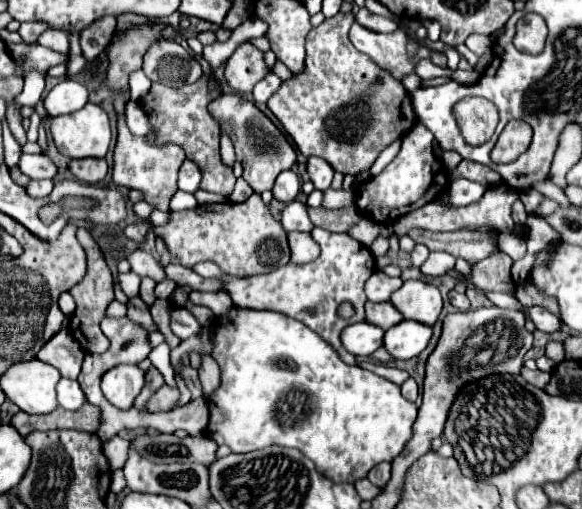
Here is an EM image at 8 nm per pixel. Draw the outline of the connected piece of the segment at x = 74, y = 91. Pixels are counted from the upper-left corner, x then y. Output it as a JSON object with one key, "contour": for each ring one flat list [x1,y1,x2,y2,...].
{"contour":[[63,79,49,91,45,99,45,109,51,117,57,117,81,109,87,101,89,101,89,93,81,83,73,79]]}

